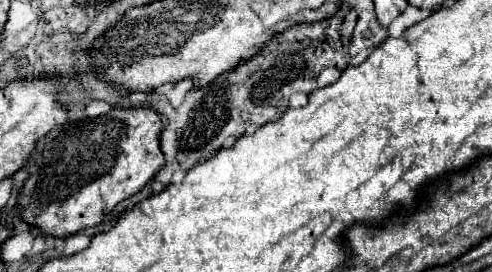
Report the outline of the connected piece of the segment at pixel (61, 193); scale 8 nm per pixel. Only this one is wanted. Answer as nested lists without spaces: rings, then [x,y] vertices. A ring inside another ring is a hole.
[[[125,107],[111,109],[93,121],[87,119],[61,127],[19,191],[17,207],[21,221],[41,229],[43,235],[61,239],[99,225],[117,203],[141,191],[163,167],[159,129],[163,129],[163,119],[153,109]]]

